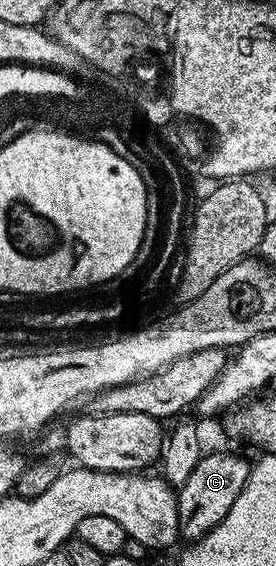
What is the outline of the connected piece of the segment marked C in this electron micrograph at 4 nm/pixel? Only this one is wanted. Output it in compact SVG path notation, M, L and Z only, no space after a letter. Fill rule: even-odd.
M213 451L202 454L195 469L177 491L177 512L179 513L179 536L186 544L197 542L209 532L212 527L219 525L223 517L235 505L235 497L247 485L250 460L241 455L232 455L229 451Z

